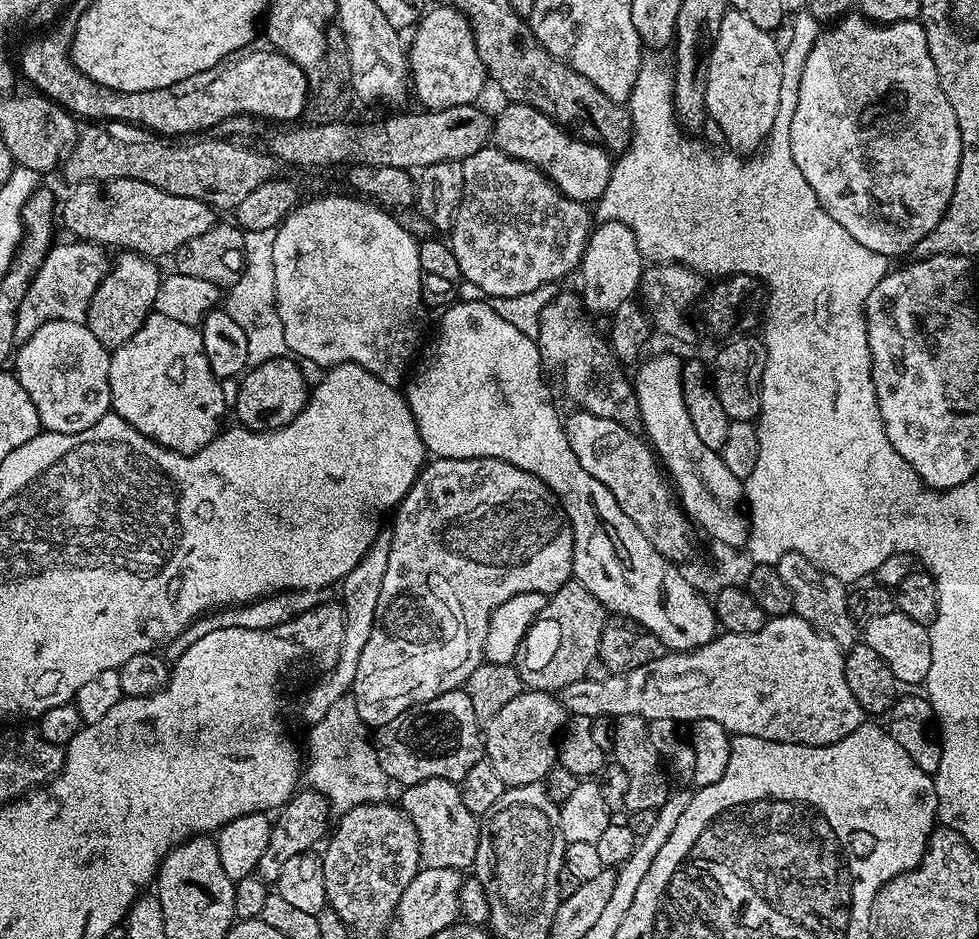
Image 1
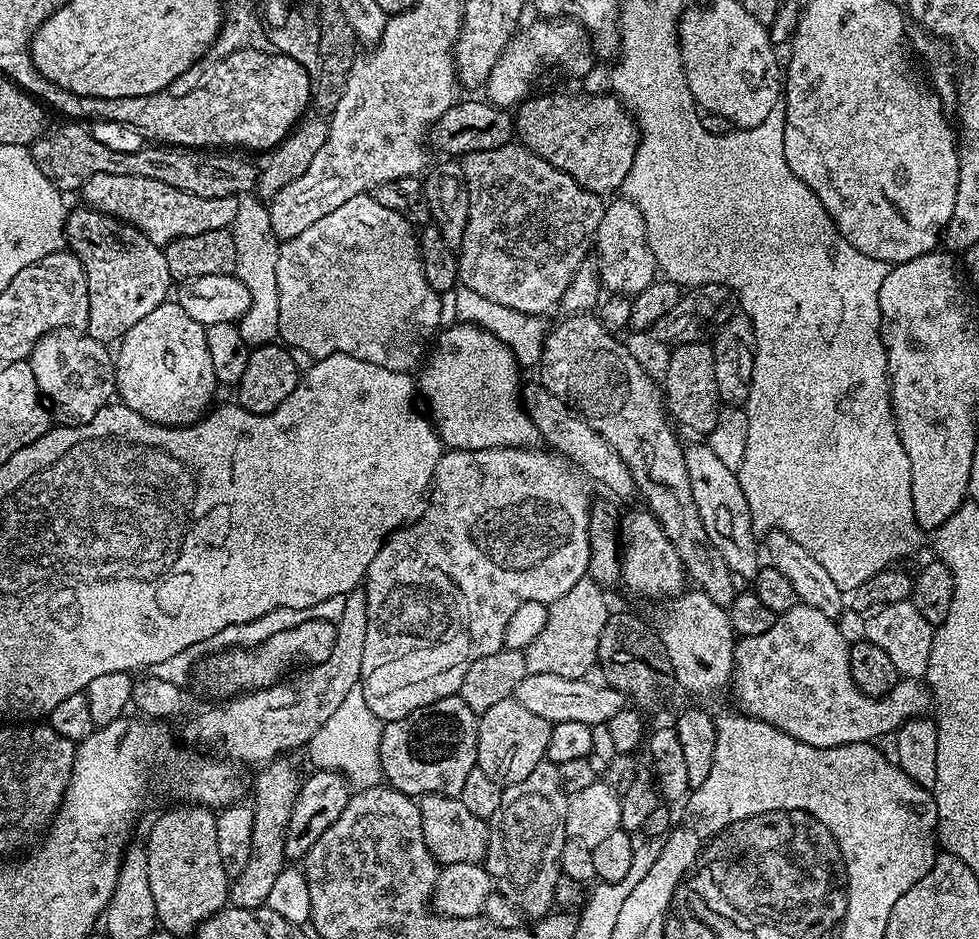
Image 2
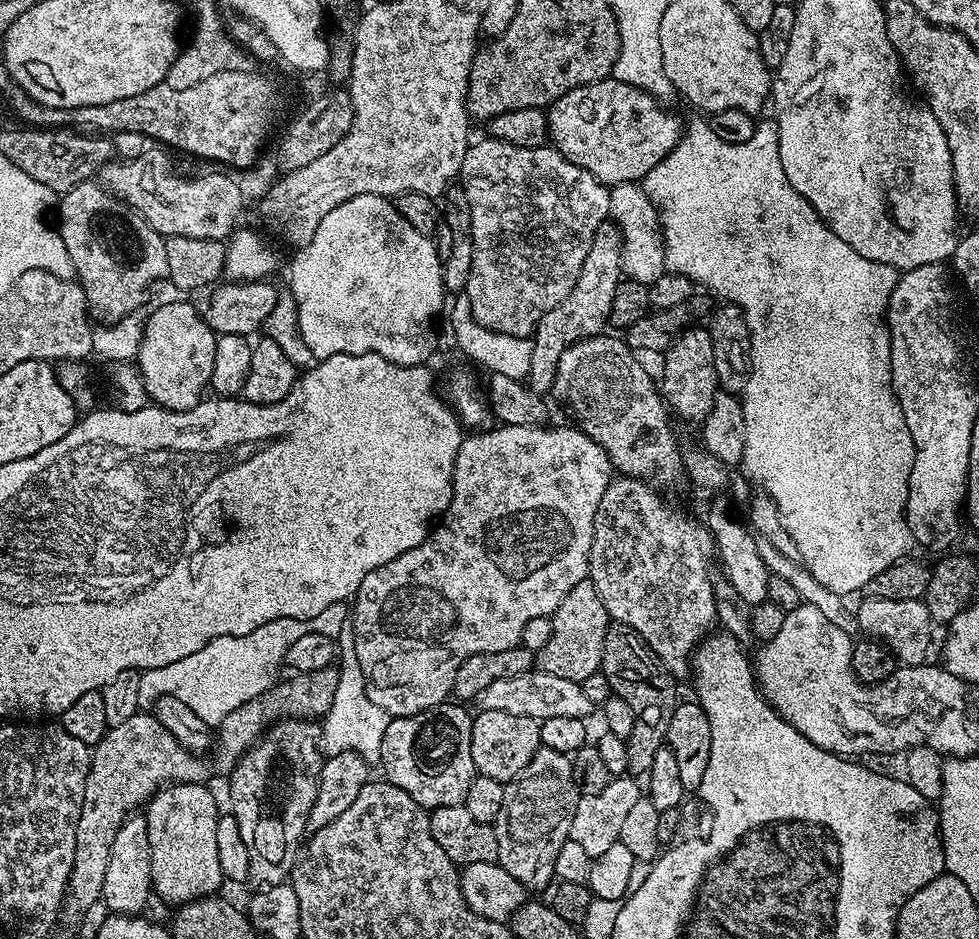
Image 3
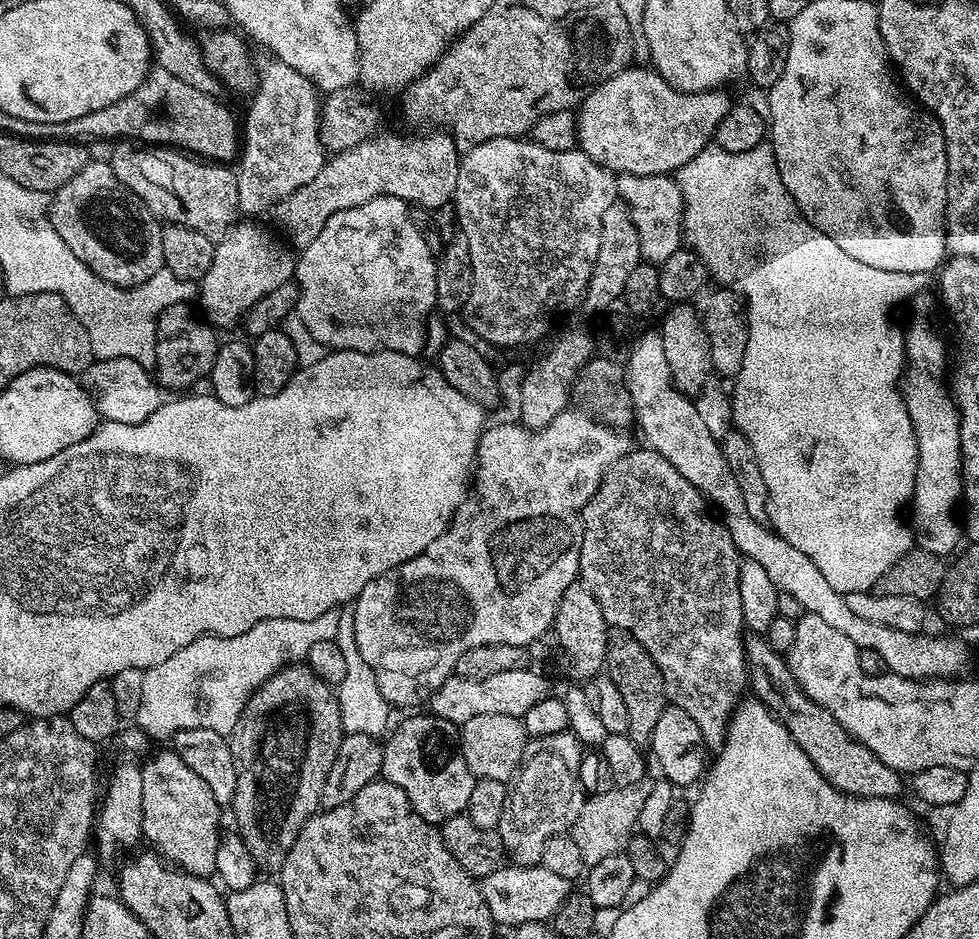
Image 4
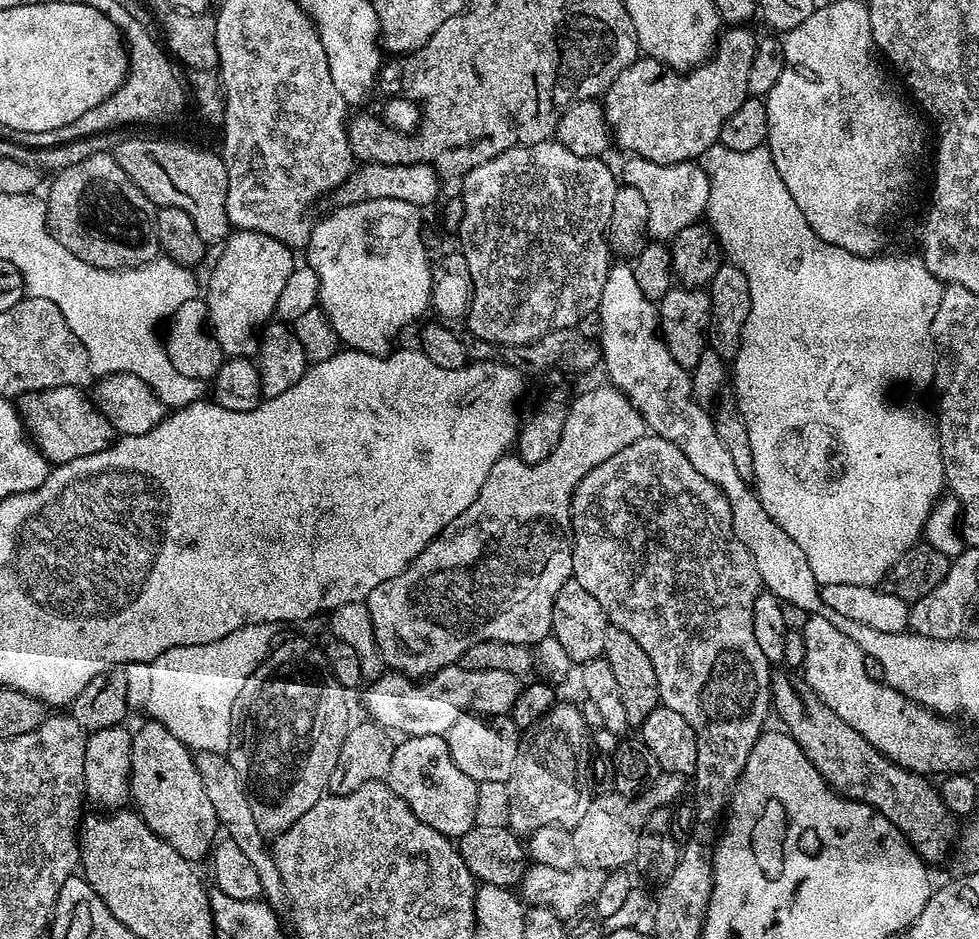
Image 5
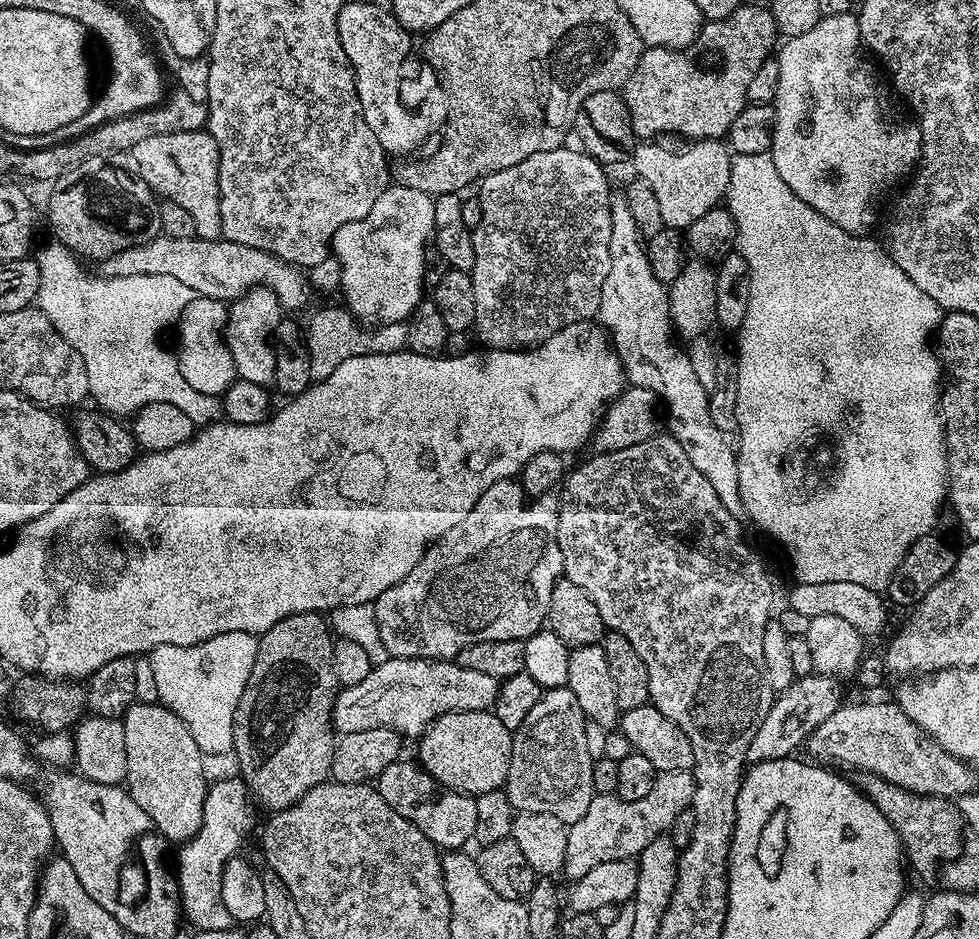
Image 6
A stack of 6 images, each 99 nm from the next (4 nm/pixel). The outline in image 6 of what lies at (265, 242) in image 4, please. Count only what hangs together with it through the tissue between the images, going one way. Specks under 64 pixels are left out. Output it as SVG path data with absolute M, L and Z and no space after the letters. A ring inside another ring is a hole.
M252 288L229 305L224 338L239 379L265 387L275 383L277 356L274 339L278 322L283 318L284 309L269 288Z

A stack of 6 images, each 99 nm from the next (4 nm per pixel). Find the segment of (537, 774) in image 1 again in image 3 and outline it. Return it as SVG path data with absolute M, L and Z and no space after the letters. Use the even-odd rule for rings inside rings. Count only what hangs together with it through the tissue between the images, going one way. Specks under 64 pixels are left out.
M480 710L473 715L470 758L474 758L474 766L479 775L501 782L514 780L541 747L540 721L534 718L505 714L502 710Z

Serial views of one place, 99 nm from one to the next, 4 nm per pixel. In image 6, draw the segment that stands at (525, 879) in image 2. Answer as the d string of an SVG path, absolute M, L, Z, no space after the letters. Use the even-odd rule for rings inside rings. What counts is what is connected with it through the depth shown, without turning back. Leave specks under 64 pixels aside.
M565 686L547 689L534 706L534 710L526 714L524 725L515 729L506 791L517 813L554 814L554 818L569 826L578 822L582 814L586 814L586 806L590 806L594 795L592 790L594 778L592 777L593 759L587 750L584 721L582 706L578 706L578 698L574 698L572 691Z

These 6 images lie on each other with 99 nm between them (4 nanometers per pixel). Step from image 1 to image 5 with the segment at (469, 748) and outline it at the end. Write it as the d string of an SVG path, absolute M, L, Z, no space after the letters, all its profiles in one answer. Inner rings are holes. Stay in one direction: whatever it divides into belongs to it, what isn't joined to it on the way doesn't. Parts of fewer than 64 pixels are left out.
M422 734L401 739L393 747L386 783L406 806L410 806L414 818L426 822L426 826L434 826L438 834L459 838L476 827L478 783L454 766L444 736Z

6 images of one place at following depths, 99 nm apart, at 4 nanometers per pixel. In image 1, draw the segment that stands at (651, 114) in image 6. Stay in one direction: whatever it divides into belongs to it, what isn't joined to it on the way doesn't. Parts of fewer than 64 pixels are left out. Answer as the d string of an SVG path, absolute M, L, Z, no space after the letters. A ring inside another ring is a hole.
M511 102L503 106L505 108L501 110L500 117L495 117L492 126L495 147L544 173L559 192L566 194L566 198L587 205L602 198L614 163L606 149L598 144L587 144L580 137L569 134L549 116L530 106Z

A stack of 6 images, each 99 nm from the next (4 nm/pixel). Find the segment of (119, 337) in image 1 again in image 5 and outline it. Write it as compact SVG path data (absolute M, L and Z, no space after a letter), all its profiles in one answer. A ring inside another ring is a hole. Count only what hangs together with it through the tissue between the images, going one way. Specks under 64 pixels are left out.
M96 153L85 161L57 171L51 178L46 203L48 206L48 228L74 258L82 258L90 266L104 268L108 272L119 272L122 268L142 268L161 255L156 229L156 208L152 200L134 186L134 182L118 166L115 155Z

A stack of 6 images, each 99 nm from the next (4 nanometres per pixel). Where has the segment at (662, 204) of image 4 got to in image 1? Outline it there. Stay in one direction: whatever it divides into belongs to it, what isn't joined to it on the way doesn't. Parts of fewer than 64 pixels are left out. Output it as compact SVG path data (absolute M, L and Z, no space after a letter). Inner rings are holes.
M613 220L597 223L588 238L588 249L584 252L582 261L582 299L585 308L592 314L610 314L618 310L622 302L637 295L640 277L643 276L645 267L646 261L640 255L638 242L628 226Z

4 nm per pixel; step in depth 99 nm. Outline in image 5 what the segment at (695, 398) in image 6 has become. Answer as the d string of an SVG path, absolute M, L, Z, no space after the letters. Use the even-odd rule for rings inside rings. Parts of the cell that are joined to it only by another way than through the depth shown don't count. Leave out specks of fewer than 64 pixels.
M616 262L611 265L606 274L606 286L602 286L602 298L598 309L600 316L600 336L598 343L603 356L602 368L608 371L611 387L616 388L636 407L638 414L642 414L647 431L654 436L666 438L666 442L674 442L686 458L690 458L694 470L702 474L711 484L716 484L718 490L730 502L730 514L732 515L732 525L734 534L742 546L754 558L754 566L758 566L760 583L773 596L780 599L781 604L794 602L794 606L802 606L809 614L820 614L825 611L824 603L820 597L822 585L814 578L814 572L810 570L810 562L806 562L806 554L802 554L802 549L766 510L762 510L762 502L756 497L753 485L749 481L742 479L738 475L738 470L734 466L734 458L722 446L722 441L718 438L718 430L714 430L709 409L699 404L692 393L692 377L689 369L678 366L674 358L670 358L670 350L666 350L664 337L660 335L660 313L657 305L646 294L642 294L642 289L638 282L634 280L634 270L631 263Z

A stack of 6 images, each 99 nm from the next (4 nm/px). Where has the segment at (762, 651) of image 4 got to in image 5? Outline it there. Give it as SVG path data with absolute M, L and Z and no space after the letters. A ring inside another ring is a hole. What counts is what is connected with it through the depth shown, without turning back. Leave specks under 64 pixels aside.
M780 670L772 677L771 711L784 723L781 724L783 731L792 736L794 742L798 742L802 754L806 754L808 761L816 767L818 774L831 786L832 791L843 796L845 800L857 800L870 805L875 812L881 812L907 838L920 859L929 865L935 866L939 860L946 859L948 851L950 856L958 840L958 820L941 798L939 787L929 777L920 776L889 760L874 746L870 746L870 742L866 742L866 738L862 738L858 730L842 722L842 718L838 718L838 714L834 714L834 710L830 710L830 706L826 706L826 702L822 702L822 698L818 698L818 694L814 694L811 688L796 688L795 682L787 675L791 676L787 671Z

